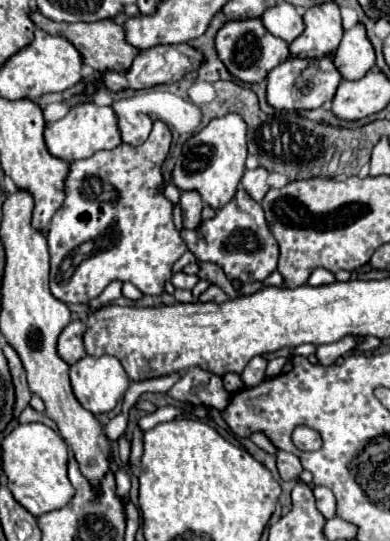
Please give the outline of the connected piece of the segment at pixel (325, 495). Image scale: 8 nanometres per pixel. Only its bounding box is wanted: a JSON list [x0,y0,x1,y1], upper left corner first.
[313,486,335,518]

